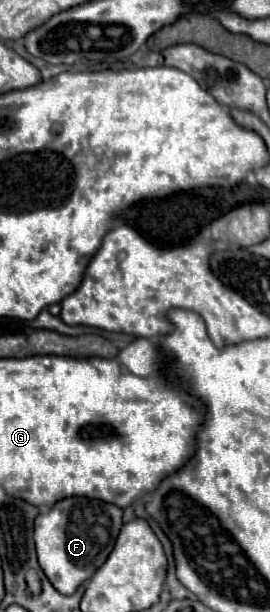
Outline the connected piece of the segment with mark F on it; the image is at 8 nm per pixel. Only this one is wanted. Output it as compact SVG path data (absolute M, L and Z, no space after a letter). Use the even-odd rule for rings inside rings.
M73 496L57 502L49 512L37 516L35 522L35 546L39 566L61 594L73 594L83 582L87 582L109 558L115 540L121 530L121 508L93 498Z

